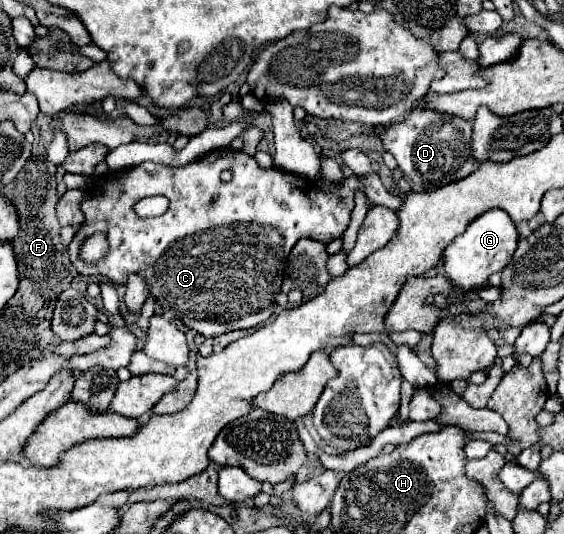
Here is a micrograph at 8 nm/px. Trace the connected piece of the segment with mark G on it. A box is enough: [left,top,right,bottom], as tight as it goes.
[442,209,518,303]

